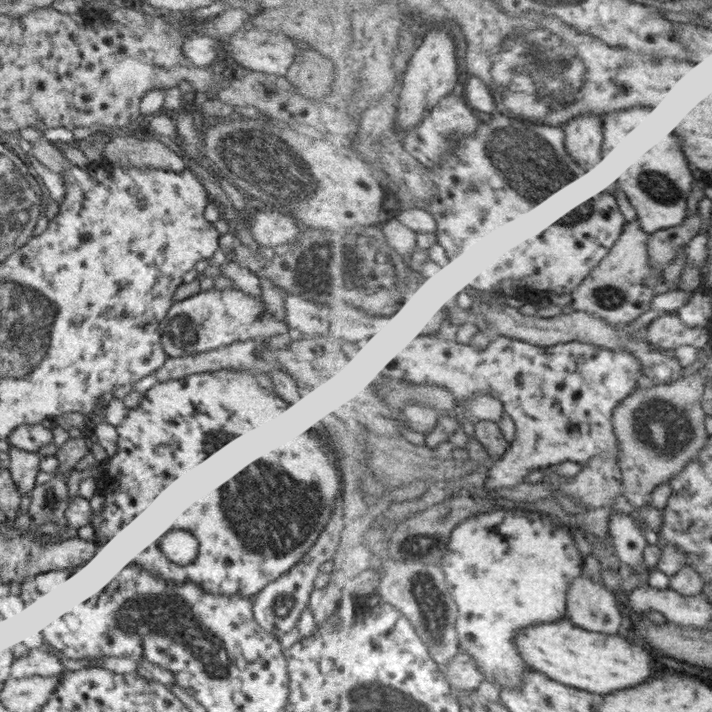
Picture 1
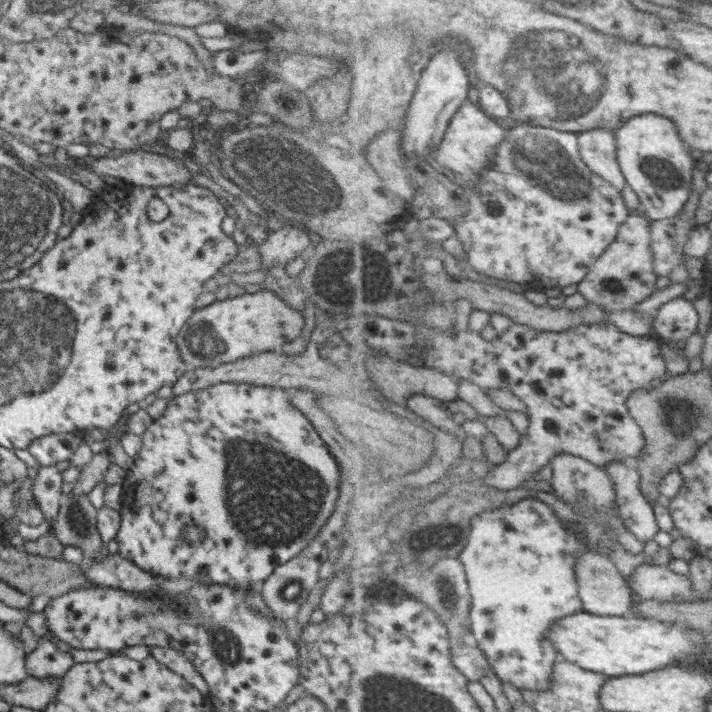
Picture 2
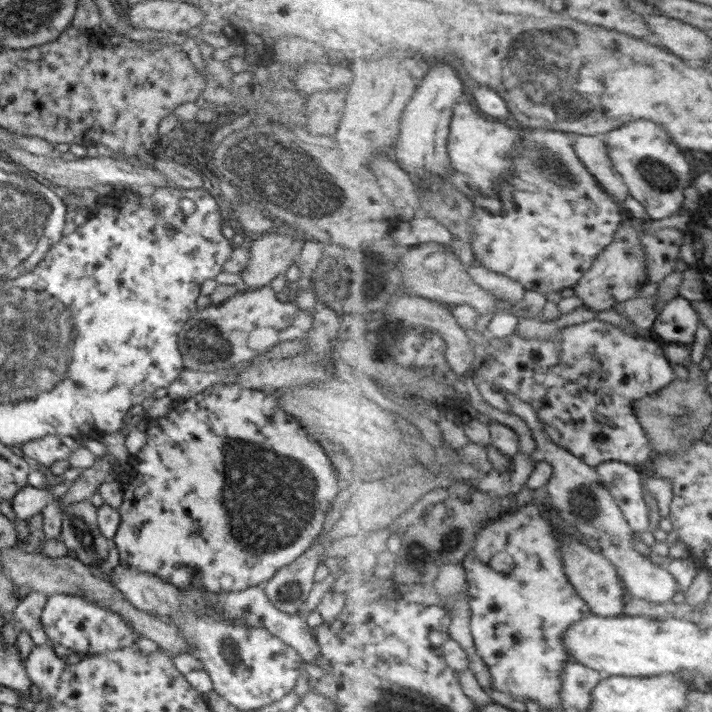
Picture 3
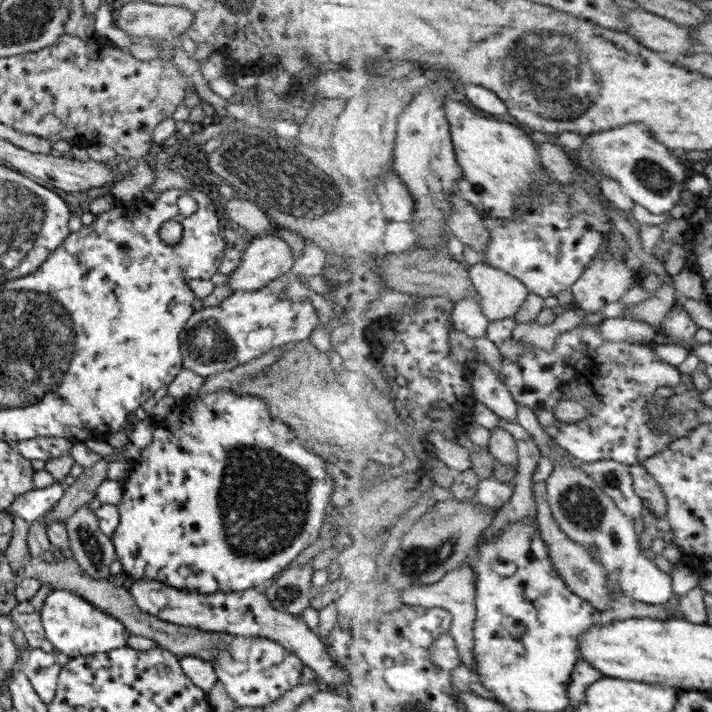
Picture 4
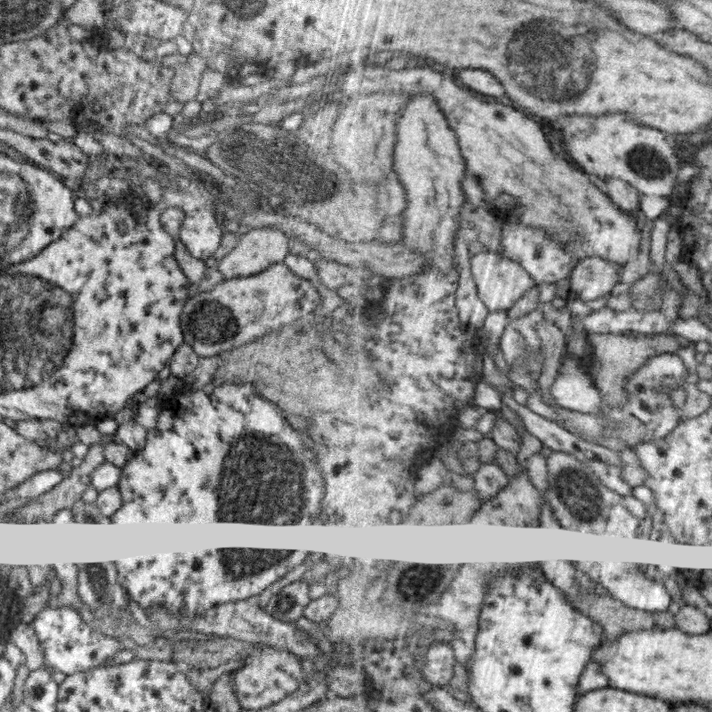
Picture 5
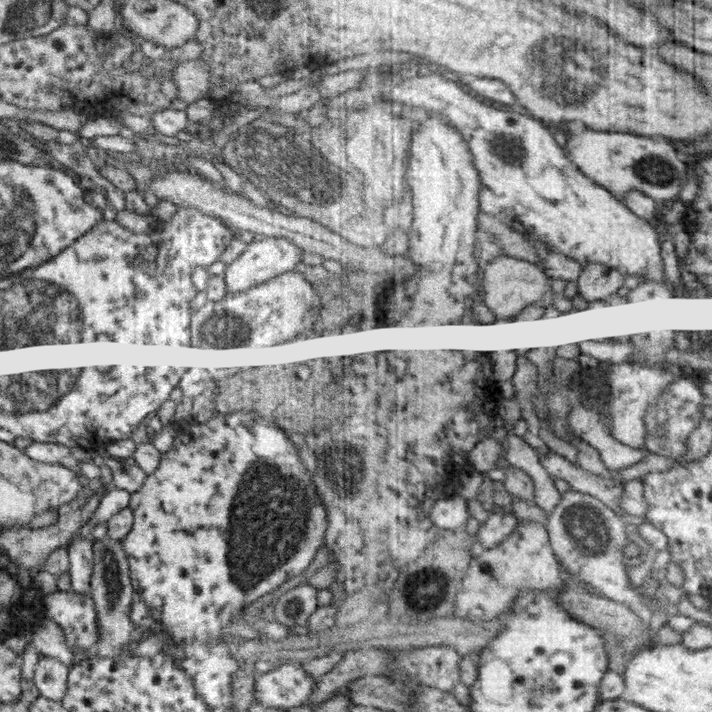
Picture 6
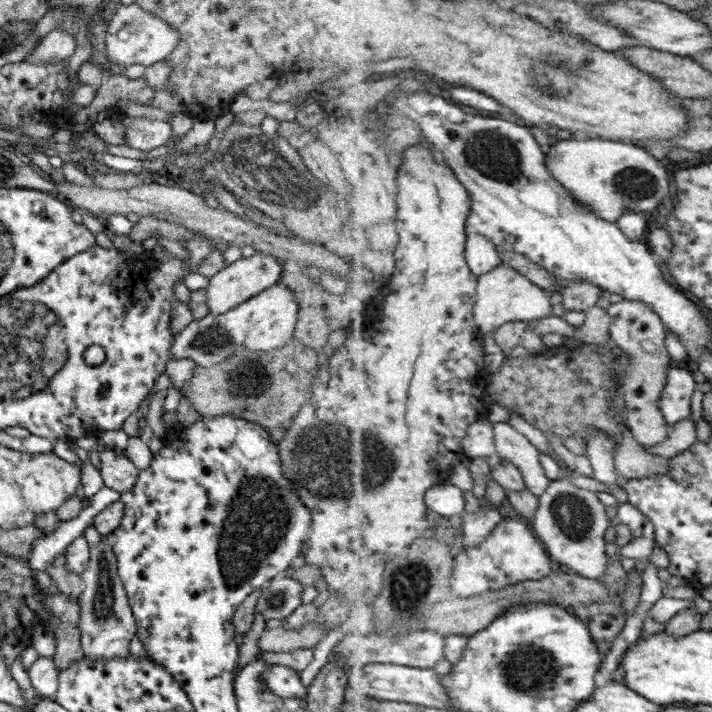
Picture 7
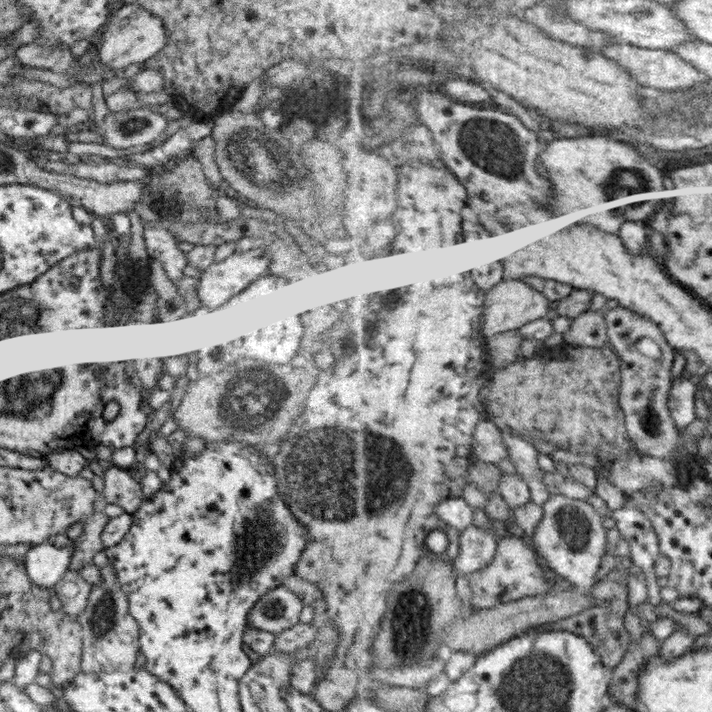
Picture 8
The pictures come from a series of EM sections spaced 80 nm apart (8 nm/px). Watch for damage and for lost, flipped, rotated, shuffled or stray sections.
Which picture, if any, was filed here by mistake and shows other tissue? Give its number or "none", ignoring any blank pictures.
none

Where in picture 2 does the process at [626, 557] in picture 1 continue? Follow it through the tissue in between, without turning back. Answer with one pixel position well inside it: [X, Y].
[636, 512]

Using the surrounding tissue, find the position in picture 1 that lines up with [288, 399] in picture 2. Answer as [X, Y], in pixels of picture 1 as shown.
[265, 391]

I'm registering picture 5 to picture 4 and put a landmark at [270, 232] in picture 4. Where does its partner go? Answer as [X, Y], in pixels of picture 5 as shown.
[270, 218]

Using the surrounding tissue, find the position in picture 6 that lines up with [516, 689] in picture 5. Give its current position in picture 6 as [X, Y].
[526, 697]

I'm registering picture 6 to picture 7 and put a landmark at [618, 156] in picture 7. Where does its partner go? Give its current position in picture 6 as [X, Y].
[631, 148]

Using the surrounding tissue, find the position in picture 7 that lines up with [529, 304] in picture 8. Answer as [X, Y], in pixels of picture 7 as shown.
[527, 298]

